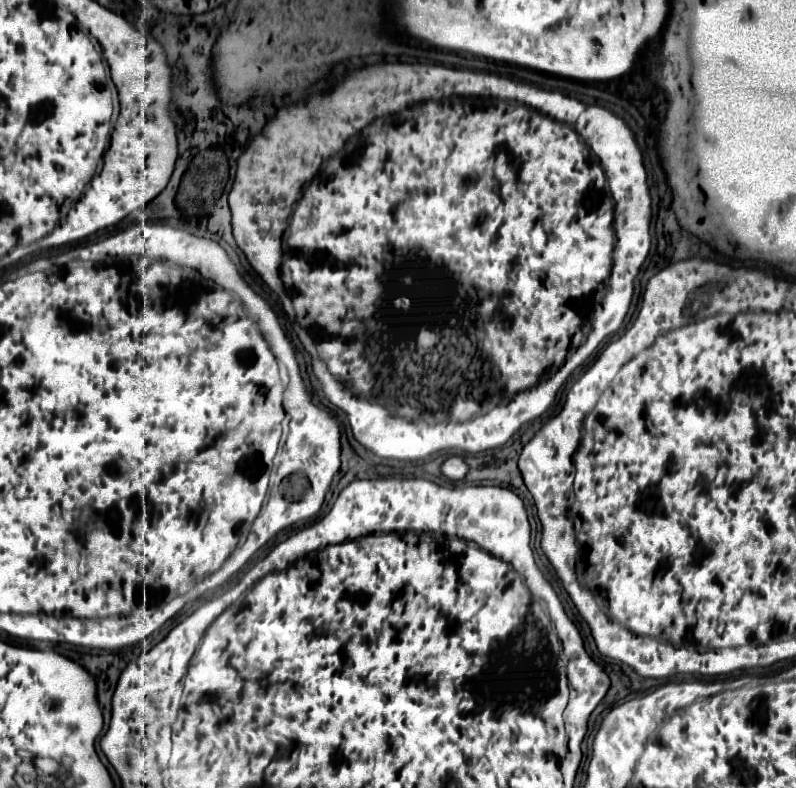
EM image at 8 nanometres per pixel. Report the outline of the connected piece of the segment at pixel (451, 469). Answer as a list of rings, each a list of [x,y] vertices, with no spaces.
[[[450,457],[450,459],[446,459],[444,461],[444,465],[442,465],[442,473],[448,477],[448,479],[452,479],[452,481],[462,481],[466,475],[468,475],[468,463],[462,459],[462,457]]]

